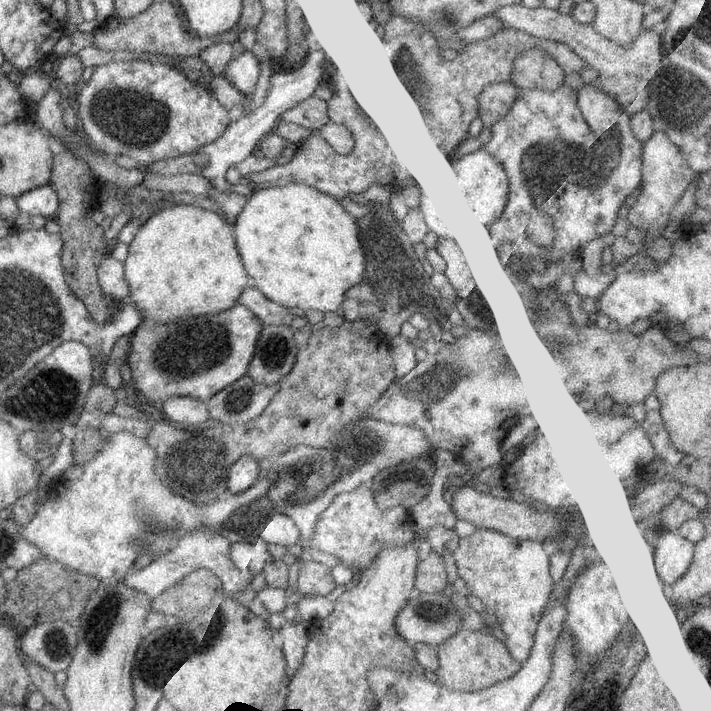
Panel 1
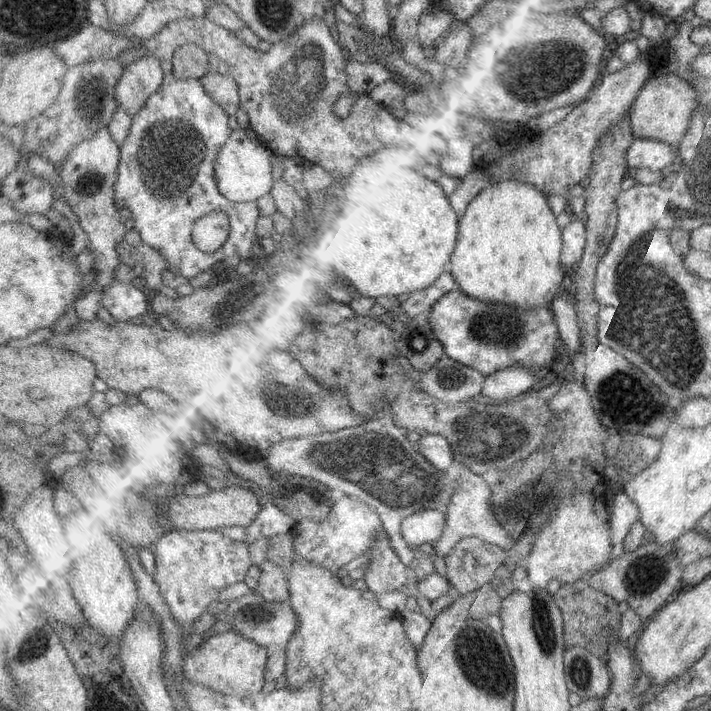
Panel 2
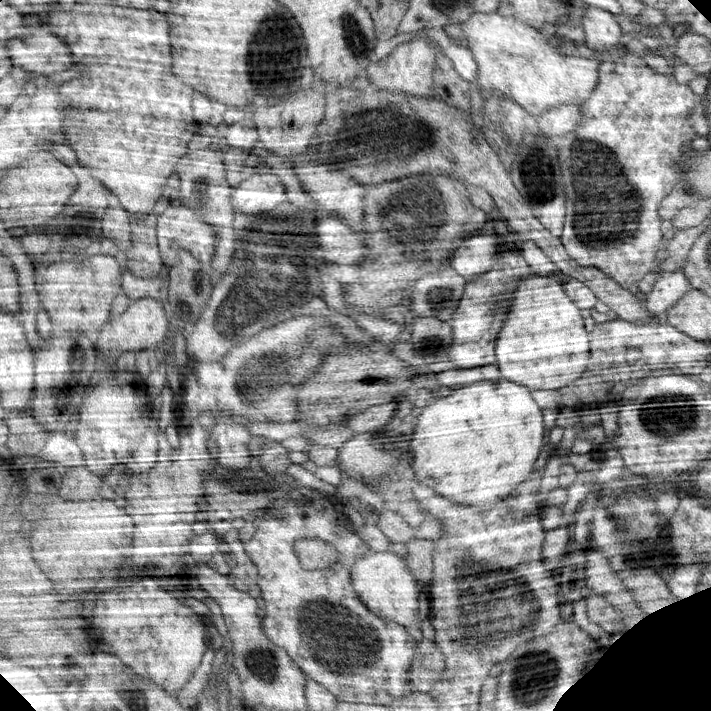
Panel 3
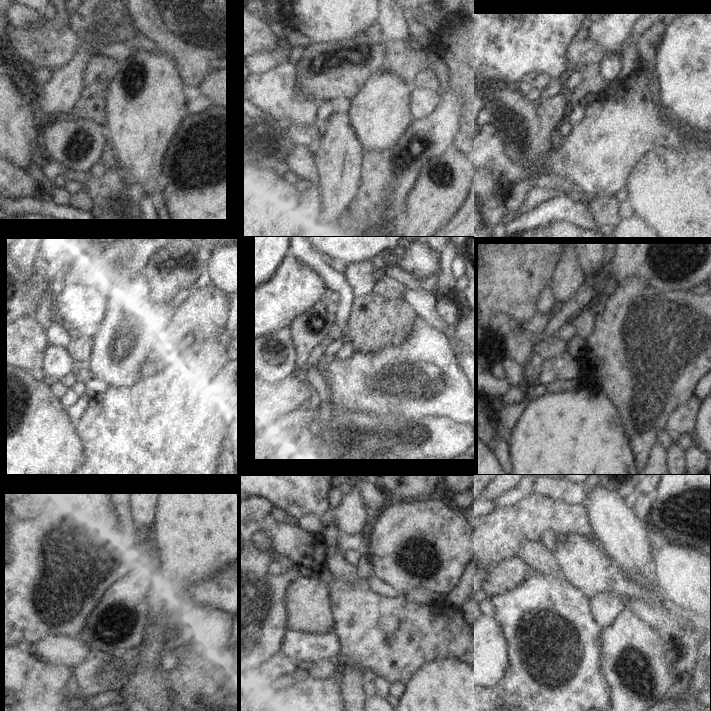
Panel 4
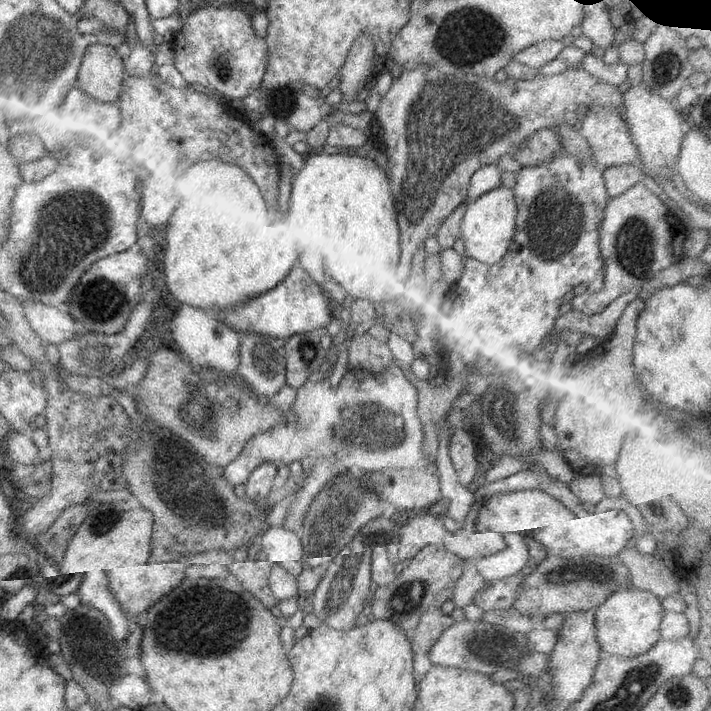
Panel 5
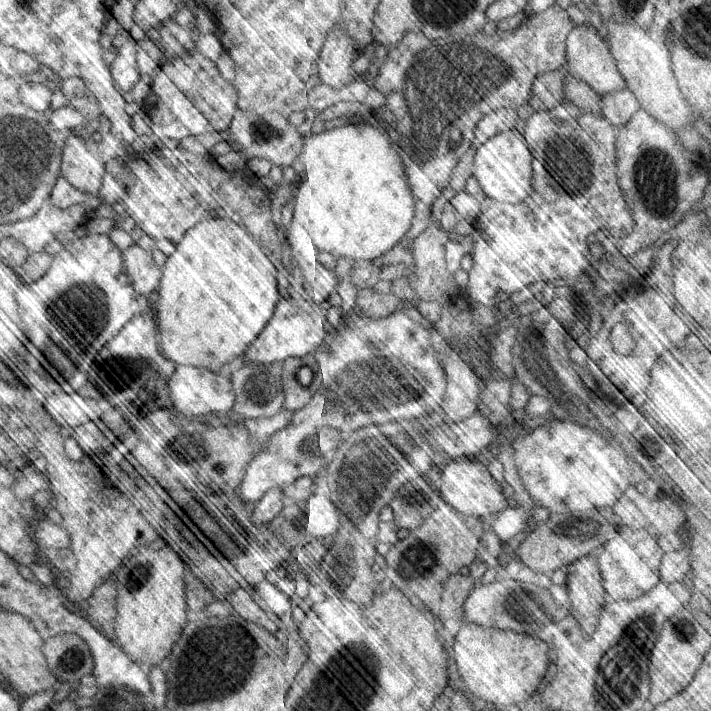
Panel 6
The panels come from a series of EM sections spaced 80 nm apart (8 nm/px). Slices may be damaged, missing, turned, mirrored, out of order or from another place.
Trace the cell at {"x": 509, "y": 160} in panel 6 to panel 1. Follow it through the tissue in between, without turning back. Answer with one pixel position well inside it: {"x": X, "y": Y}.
{"x": 476, "y": 190}

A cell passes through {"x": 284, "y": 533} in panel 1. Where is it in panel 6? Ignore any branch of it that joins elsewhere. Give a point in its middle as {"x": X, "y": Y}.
{"x": 318, "y": 518}

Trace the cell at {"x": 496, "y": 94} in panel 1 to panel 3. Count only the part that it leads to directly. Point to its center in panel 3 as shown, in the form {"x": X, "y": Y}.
{"x": 426, "y": 668}

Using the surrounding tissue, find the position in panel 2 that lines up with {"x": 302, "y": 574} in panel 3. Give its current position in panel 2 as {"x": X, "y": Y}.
{"x": 184, "y": 222}

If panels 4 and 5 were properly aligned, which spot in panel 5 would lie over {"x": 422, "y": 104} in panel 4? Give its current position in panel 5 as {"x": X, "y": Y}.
{"x": 667, "y": 625}

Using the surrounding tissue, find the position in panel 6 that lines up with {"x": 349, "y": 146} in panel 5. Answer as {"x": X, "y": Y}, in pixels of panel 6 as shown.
{"x": 339, "y": 120}

